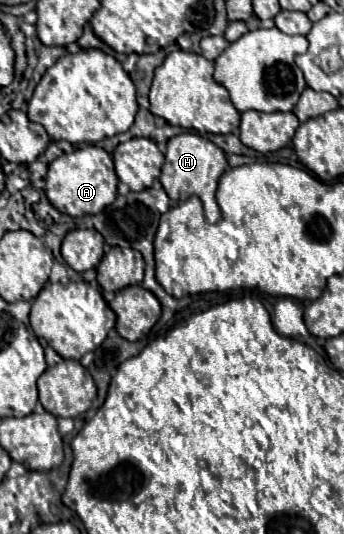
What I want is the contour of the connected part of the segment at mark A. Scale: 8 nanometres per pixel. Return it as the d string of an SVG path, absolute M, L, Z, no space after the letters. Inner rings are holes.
M87 145L71 153L63 153L59 159L55 159L49 165L45 183L47 183L45 193L47 199L53 203L53 207L57 207L65 215L83 217L101 213L109 203L113 203L113 199L117 197L119 179L115 175L111 155L101 147Z

